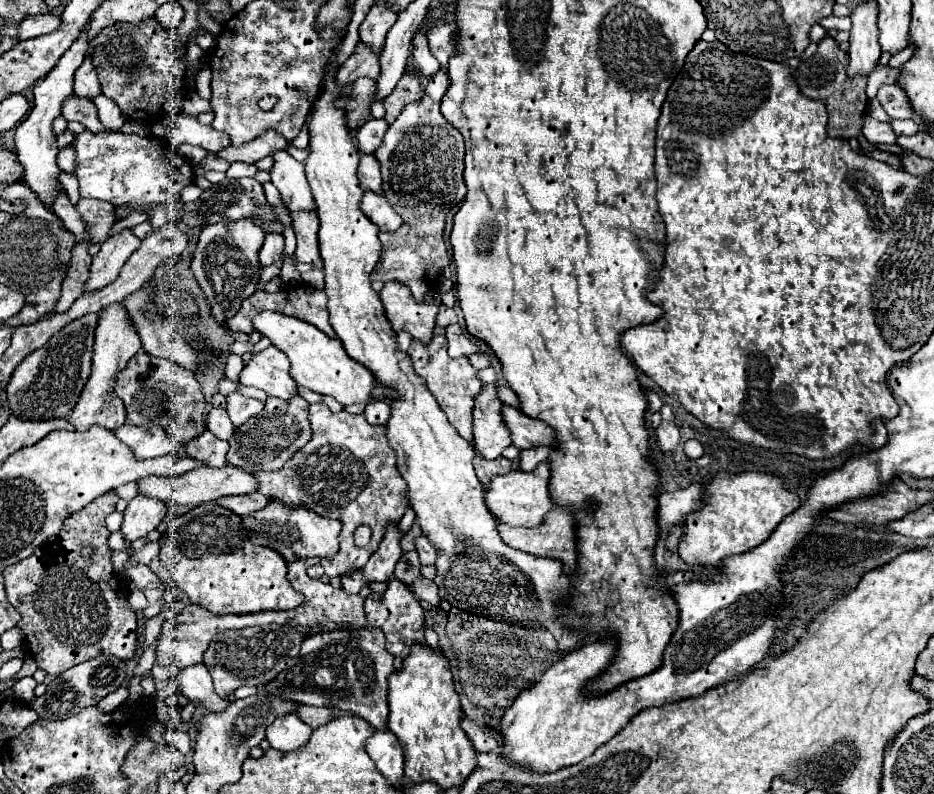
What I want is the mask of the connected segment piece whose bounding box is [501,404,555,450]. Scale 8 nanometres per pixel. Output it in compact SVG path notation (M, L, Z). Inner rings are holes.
M507 404L501 406L501 414L505 420L505 426L511 432L511 440L519 450L535 448L535 446L553 446L553 430L543 424L541 420L525 416L521 410L511 408Z

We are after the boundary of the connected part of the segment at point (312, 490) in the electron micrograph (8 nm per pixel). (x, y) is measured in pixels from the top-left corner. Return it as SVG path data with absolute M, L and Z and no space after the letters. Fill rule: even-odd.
M323 402L309 406L309 420L311 420L311 428L313 428L313 436L311 436L309 444L305 444L305 448L301 448L301 452L297 452L297 456L293 456L293 460L289 460L289 464L285 464L285 468L277 470L277 472L257 472L253 476L257 476L257 490L263 496L279 498L287 506L305 506L325 518L335 518L335 520L343 522L341 534L345 536L345 544L339 544L337 556L321 558L321 566L327 576L343 576L343 574L361 570L365 566L365 562L377 550L381 536L385 536L385 528L389 526L389 520L399 522L403 518L403 514L409 506L407 504L407 484L401 478L401 474L397 472L395 452L387 444L385 426L369 424L363 414L355 416L345 410L333 414ZM361 524L371 528L371 544L365 548L357 548L357 544L353 542L355 528Z

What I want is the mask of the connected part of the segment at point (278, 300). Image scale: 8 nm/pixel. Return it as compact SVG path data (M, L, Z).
M299 282L299 284L285 284L279 292L265 292L265 290L257 290L249 300L243 302L241 310L227 320L227 326L229 330L233 332L245 332L245 334L251 334L253 332L253 326L251 326L251 318L263 310L273 310L273 312L281 312L281 314L287 314L287 316L293 316L293 318L301 318L313 326L317 326L321 332L325 332L329 338L335 338L335 330L331 328L329 324L329 312L327 312L327 294L323 290L315 290L315 288L309 288L307 284Z

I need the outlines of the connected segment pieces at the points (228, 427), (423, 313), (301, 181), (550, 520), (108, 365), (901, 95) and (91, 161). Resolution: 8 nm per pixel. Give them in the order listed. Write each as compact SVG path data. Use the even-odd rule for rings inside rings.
M211 408L209 410L209 414L207 414L207 430L213 432L221 440L229 440L229 436L233 436L233 432L235 432L227 412L221 410L221 408Z
M387 282L379 296L395 332L407 330L413 338L429 344L435 328L435 316L441 306L441 296L437 290L429 292L419 304L405 284Z
M273 152L273 168L269 170L273 186L281 192L283 202L291 212L313 210L313 194L305 180L305 168L289 152Z
M555 506L553 512L549 512L549 516L545 516L545 524L539 524L537 528L511 528L507 524L499 524L497 530L501 532L501 538L505 540L505 544L509 544L511 548L517 548L517 550L525 550L529 554L535 554L535 556L549 556L549 558L555 558L555 560L561 560L563 568L573 574L575 568L577 568L577 550L575 550L575 544L577 544L577 538L575 538L575 516L573 516L573 510L569 508L561 508L561 506Z
M113 304L109 308L103 308L95 332L95 350L93 350L93 370L89 376L89 382L85 384L81 398L75 406L75 410L69 416L69 422L75 426L75 430L87 430L95 424L105 426L109 430L117 430L119 426L125 424L127 414L123 402L117 398L113 384L117 374L125 368L125 364L139 352L141 340L139 334L135 332L135 326L129 320L127 310L121 304Z
M897 84L881 86L877 92L877 100L891 118L917 118L913 108L909 108L905 92Z
M85 130L75 138L71 144L77 158L75 158L75 176L79 180L79 192L81 198L97 198L111 202L113 206L129 204L129 206L141 206L141 204L175 204L181 198L181 190L189 184L193 184L193 168L189 162L181 158L171 158L169 148L155 140L155 138L141 138L135 134L123 134L123 132L89 132Z

